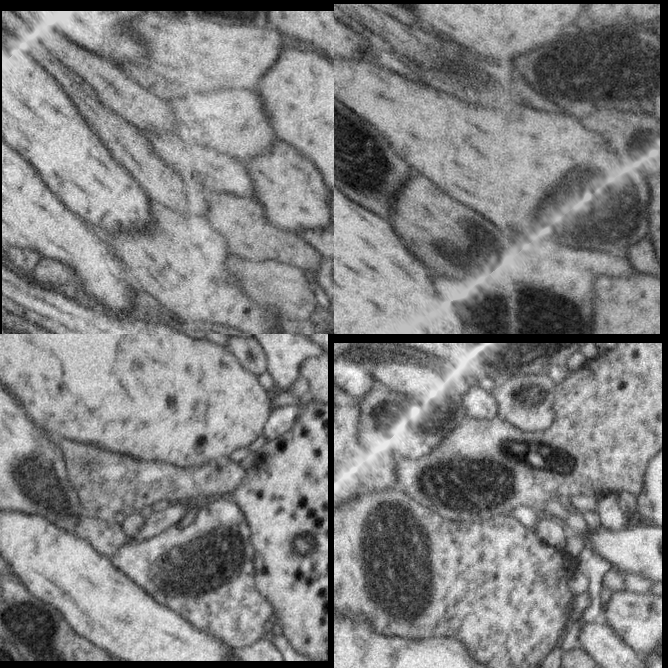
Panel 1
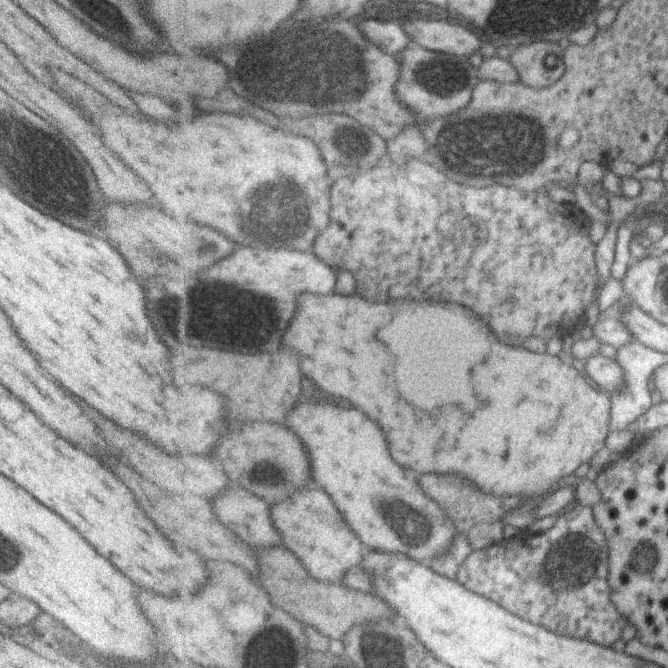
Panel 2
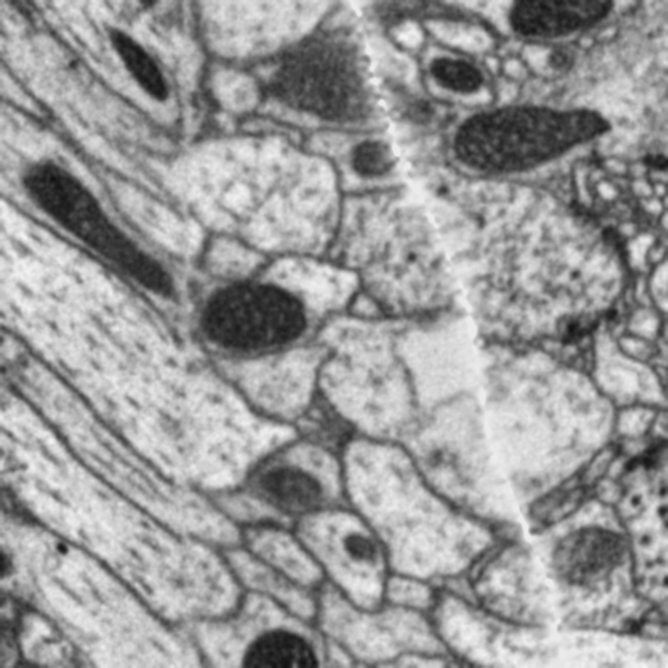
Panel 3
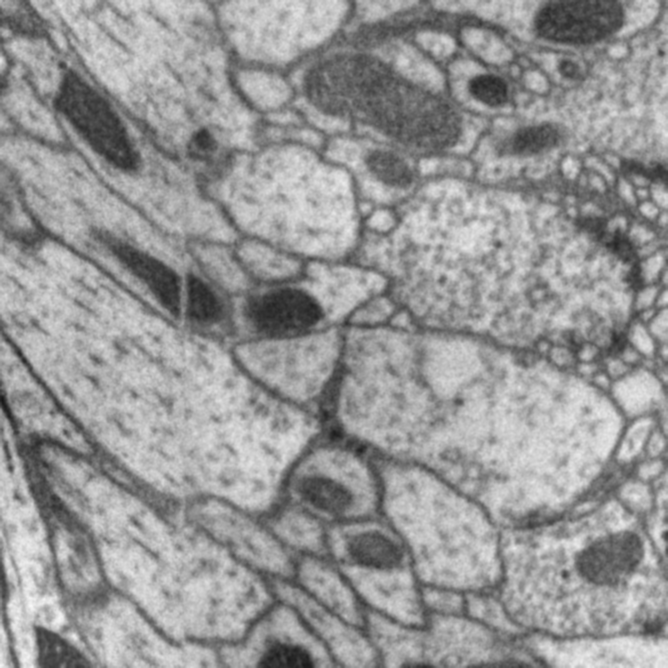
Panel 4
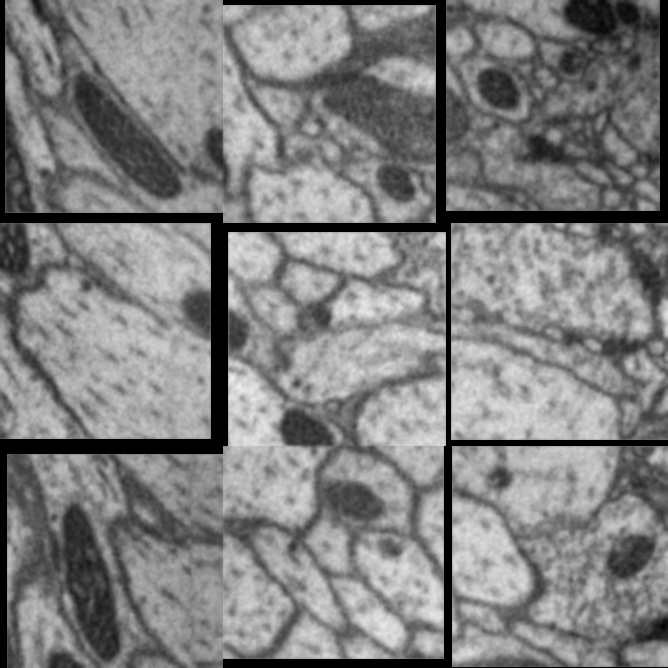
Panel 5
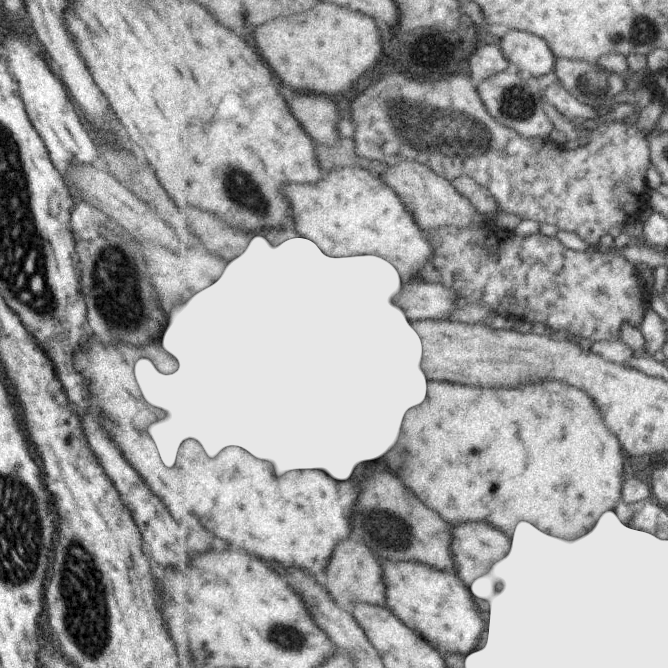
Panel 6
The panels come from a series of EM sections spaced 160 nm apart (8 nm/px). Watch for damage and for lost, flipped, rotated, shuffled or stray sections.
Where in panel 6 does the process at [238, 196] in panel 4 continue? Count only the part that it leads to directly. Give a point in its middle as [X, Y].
[350, 217]

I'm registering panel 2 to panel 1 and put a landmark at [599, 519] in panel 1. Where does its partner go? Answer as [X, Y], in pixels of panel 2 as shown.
[601, 180]

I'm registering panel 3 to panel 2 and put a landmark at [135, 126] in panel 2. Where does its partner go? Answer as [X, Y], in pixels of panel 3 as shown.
[137, 132]

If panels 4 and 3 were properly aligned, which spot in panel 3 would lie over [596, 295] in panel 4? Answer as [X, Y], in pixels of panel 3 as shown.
[594, 289]

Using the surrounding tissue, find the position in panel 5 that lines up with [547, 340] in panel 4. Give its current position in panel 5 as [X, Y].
[552, 334]

